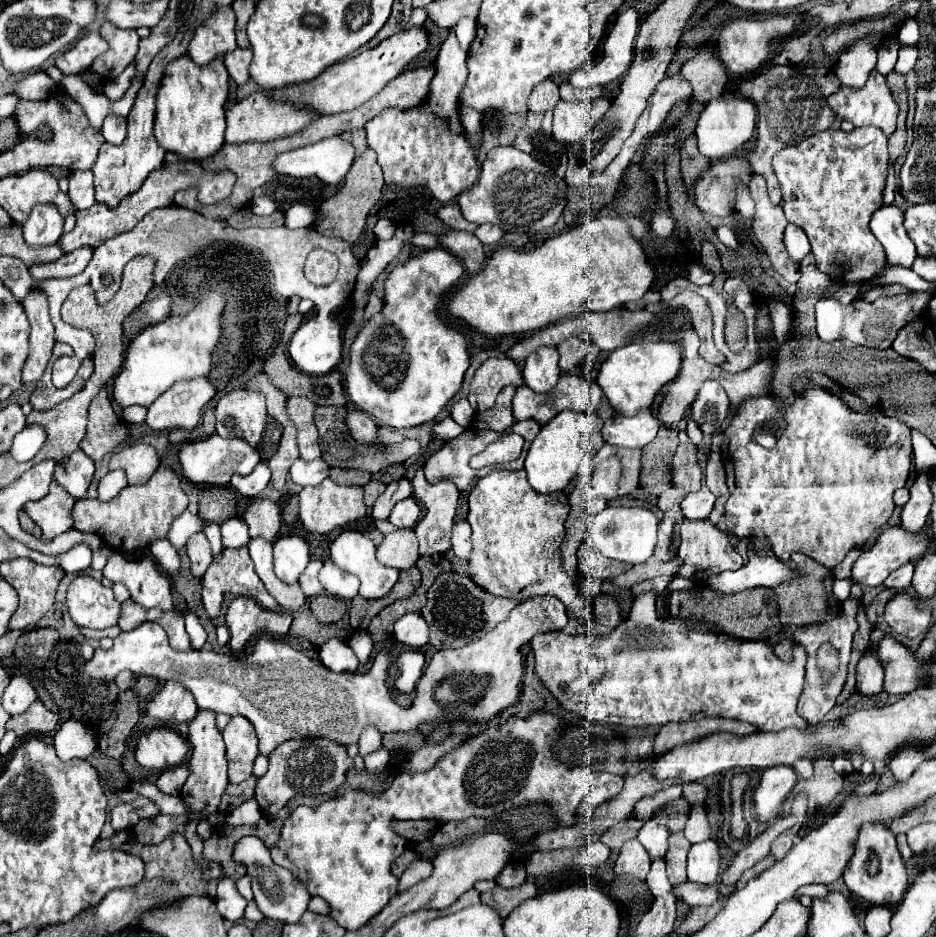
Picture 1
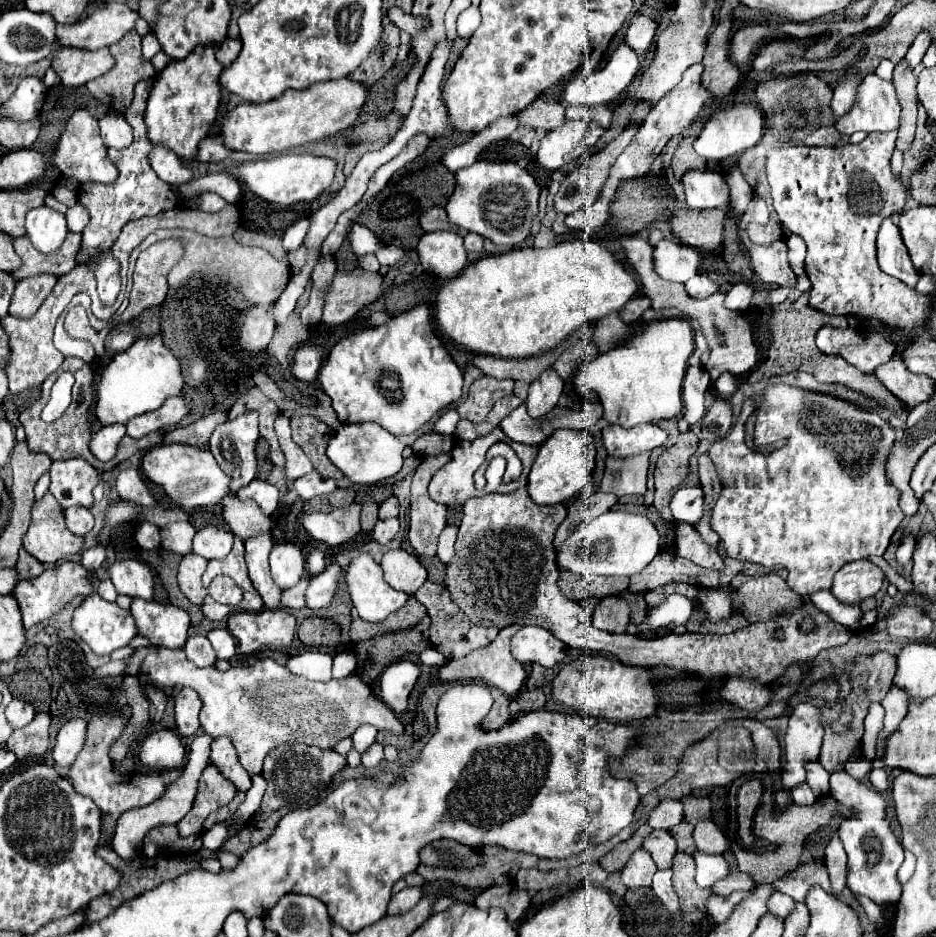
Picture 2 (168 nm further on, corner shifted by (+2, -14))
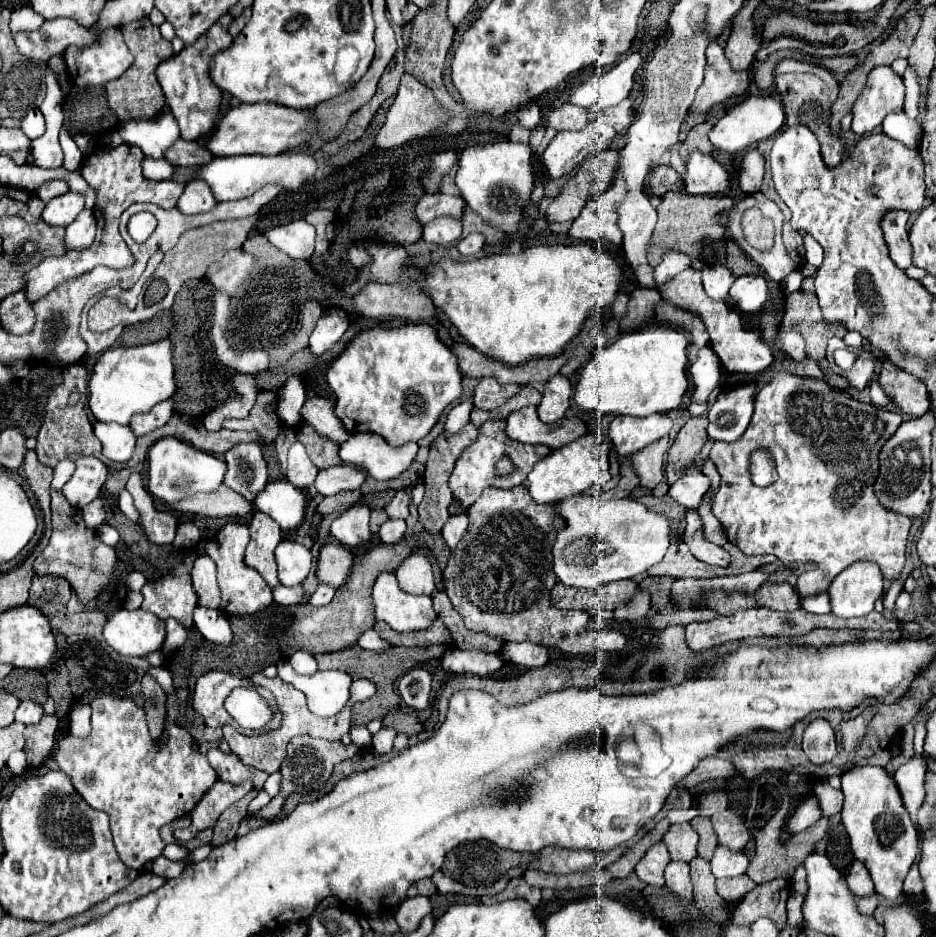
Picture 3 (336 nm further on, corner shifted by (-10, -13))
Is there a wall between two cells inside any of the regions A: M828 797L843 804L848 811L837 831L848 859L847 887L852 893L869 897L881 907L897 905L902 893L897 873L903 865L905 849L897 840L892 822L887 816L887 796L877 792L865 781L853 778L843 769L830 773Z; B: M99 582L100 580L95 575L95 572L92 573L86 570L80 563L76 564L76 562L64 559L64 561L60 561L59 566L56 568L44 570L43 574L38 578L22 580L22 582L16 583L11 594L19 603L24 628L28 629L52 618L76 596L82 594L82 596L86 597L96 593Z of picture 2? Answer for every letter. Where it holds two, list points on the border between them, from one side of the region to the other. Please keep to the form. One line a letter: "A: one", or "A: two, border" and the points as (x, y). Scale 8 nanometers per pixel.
A: one
B: one

